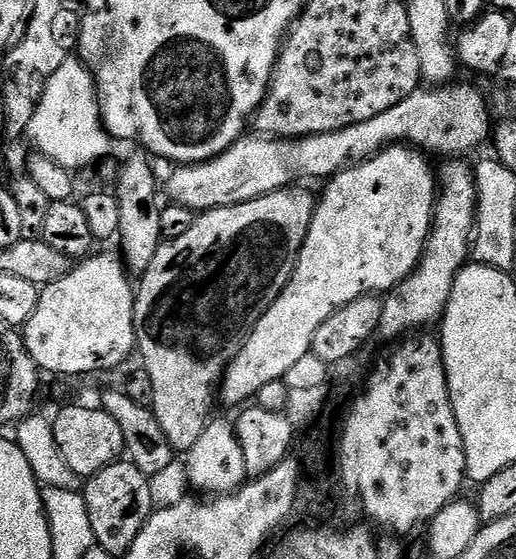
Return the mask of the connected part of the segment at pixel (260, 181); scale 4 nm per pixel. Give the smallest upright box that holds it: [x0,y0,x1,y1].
[164,83,492,211]

